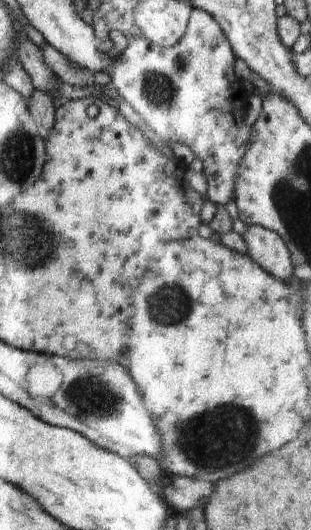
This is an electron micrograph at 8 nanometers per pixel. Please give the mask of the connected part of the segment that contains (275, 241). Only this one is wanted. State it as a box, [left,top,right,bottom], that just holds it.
[241,224,292,281]

